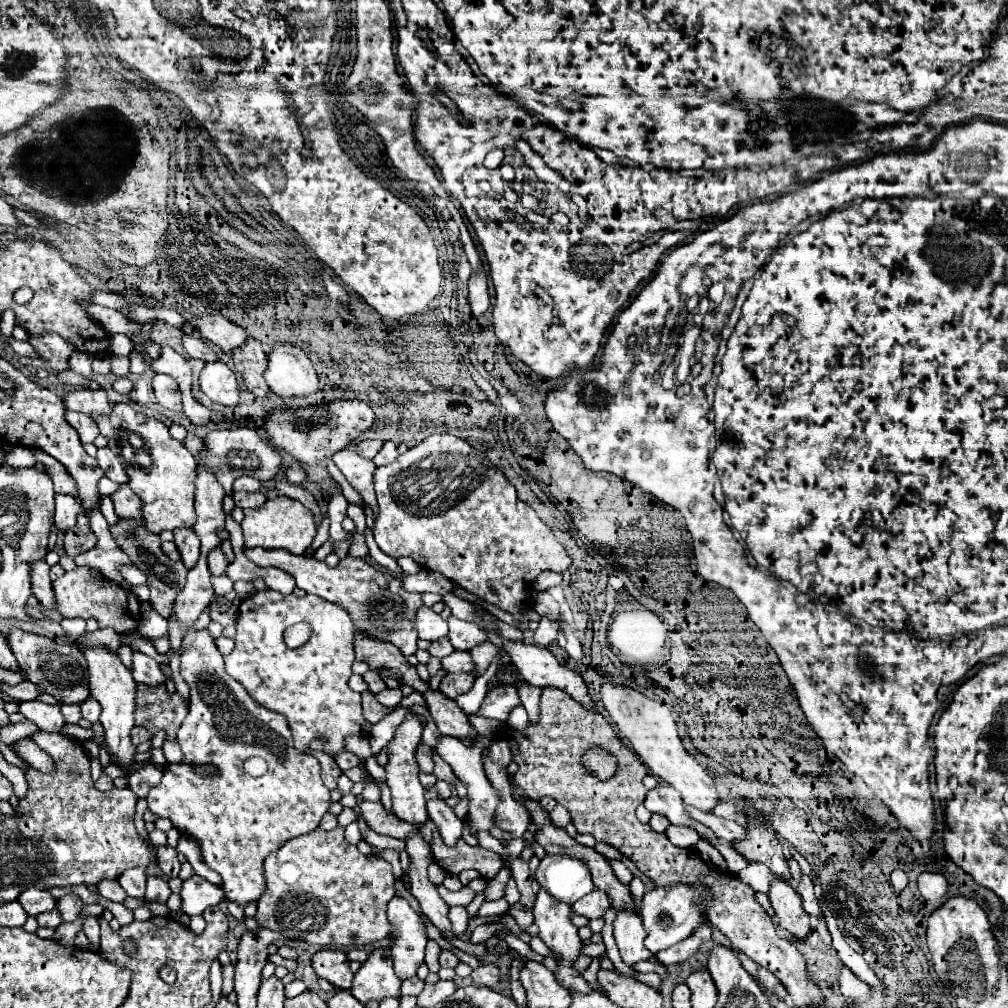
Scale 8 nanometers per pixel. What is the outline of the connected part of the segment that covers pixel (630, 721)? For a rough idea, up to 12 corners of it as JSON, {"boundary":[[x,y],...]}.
{"boundary":[[600,686],[618,732],[684,804],[720,804],[672,712],[632,688]]}

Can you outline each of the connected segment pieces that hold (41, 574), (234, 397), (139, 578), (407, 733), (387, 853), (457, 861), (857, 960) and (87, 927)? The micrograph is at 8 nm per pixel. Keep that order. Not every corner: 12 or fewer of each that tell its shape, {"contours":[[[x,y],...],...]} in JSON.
{"contours":[[[46,560],[32,566],[32,594],[42,608],[52,610],[50,566]],[[224,362],[204,366],[200,388],[216,404],[240,402],[236,376]],[[124,566],[128,584],[146,584],[146,574],[134,566]],[[408,712],[386,746],[392,812],[428,820],[416,748],[424,722]],[[372,847],[373,854],[391,863],[395,878],[403,873],[397,851],[386,849],[381,851]],[[432,834],[434,862],[448,874],[476,870],[492,880],[504,866],[500,854],[470,846],[456,848]],[[826,897],[821,907],[827,922],[832,946],[838,958],[860,980],[884,992],[880,980],[860,954],[846,944],[836,917],[827,908]],[[96,916],[84,920],[82,930],[92,944],[100,944],[100,924]]]}

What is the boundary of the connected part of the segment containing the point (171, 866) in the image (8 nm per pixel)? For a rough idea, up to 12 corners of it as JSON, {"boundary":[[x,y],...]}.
{"boundary":[[158,846],[158,866],[166,876],[178,876],[176,850]]}

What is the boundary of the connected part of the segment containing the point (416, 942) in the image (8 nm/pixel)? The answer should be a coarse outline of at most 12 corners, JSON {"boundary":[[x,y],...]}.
{"boundary":[[392,898],[392,958],[400,980],[424,962],[426,932],[404,898]]}

